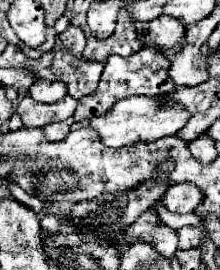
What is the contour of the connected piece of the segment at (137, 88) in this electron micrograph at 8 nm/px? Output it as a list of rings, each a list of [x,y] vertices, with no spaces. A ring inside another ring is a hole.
[[[143,48],[127,58],[123,56],[111,56],[105,62],[105,70],[101,74],[99,86],[95,92],[83,96],[77,100],[77,110],[73,114],[75,122],[81,122],[85,118],[93,118],[99,114],[105,114],[117,100],[129,98],[129,96],[161,96],[175,90],[175,84],[167,80],[167,70],[171,62],[155,48]]]

